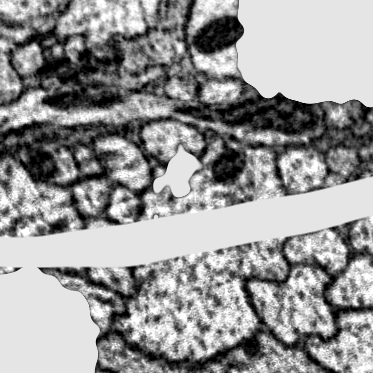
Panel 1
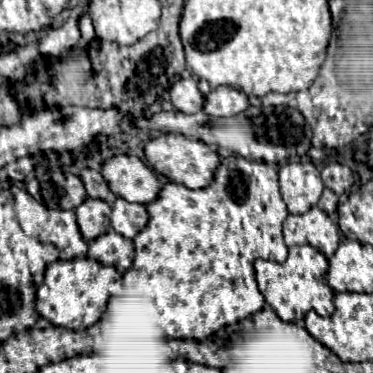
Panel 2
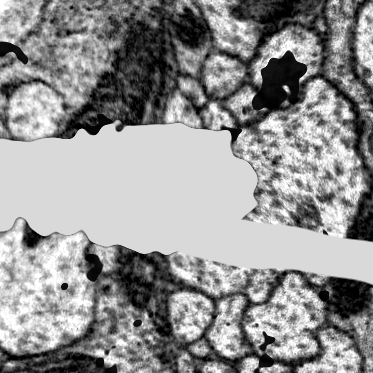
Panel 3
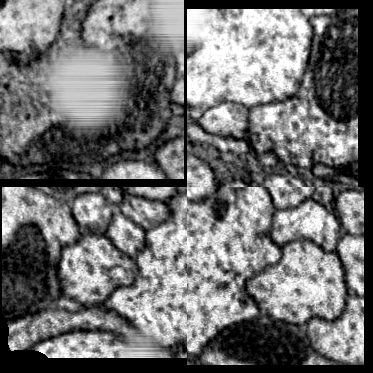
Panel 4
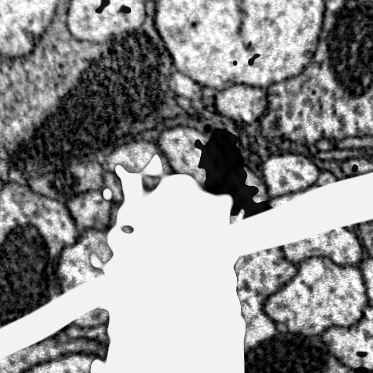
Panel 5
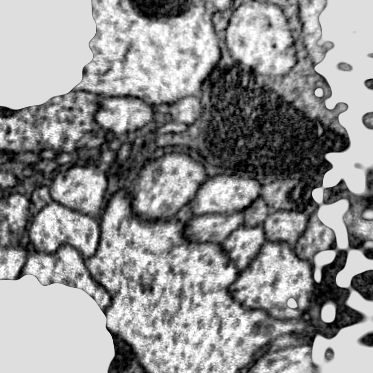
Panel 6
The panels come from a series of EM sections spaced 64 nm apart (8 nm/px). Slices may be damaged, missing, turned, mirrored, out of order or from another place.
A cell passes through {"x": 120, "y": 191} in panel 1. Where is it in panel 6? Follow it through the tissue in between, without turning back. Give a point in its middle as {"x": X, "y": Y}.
{"x": 215, "y": 228}

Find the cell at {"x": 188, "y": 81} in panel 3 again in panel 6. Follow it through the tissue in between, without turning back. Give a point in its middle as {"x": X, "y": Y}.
{"x": 255, "y": 214}

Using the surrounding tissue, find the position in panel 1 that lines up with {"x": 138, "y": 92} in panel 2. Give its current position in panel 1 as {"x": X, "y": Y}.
{"x": 136, "y": 79}

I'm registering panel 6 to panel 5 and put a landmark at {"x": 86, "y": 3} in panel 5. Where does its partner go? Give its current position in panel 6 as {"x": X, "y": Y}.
{"x": 276, "y": 35}

